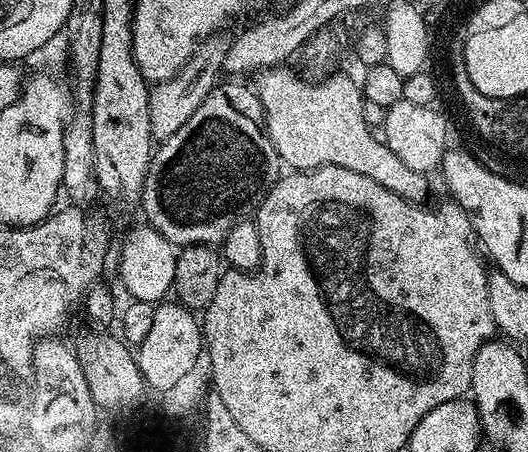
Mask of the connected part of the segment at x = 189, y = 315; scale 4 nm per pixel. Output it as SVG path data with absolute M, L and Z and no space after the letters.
M168 299L157 304L152 311L150 331L139 338L140 350L135 350L134 356L140 367L140 374L144 376L144 384L149 390L165 391L174 387L179 380L186 380L193 376L195 367L202 361L204 347L204 330L197 314L186 306Z

